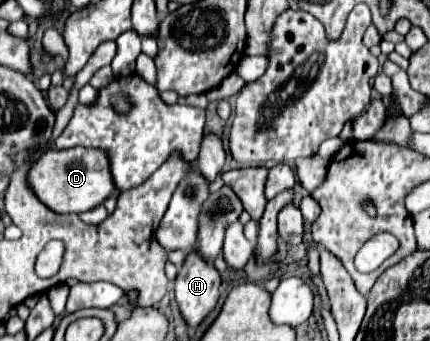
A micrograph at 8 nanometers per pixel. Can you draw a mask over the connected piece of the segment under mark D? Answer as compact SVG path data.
M49 148L39 160L35 160L35 166L31 166L29 180L39 200L57 214L81 214L93 210L117 192L111 174L109 154L99 148Z

